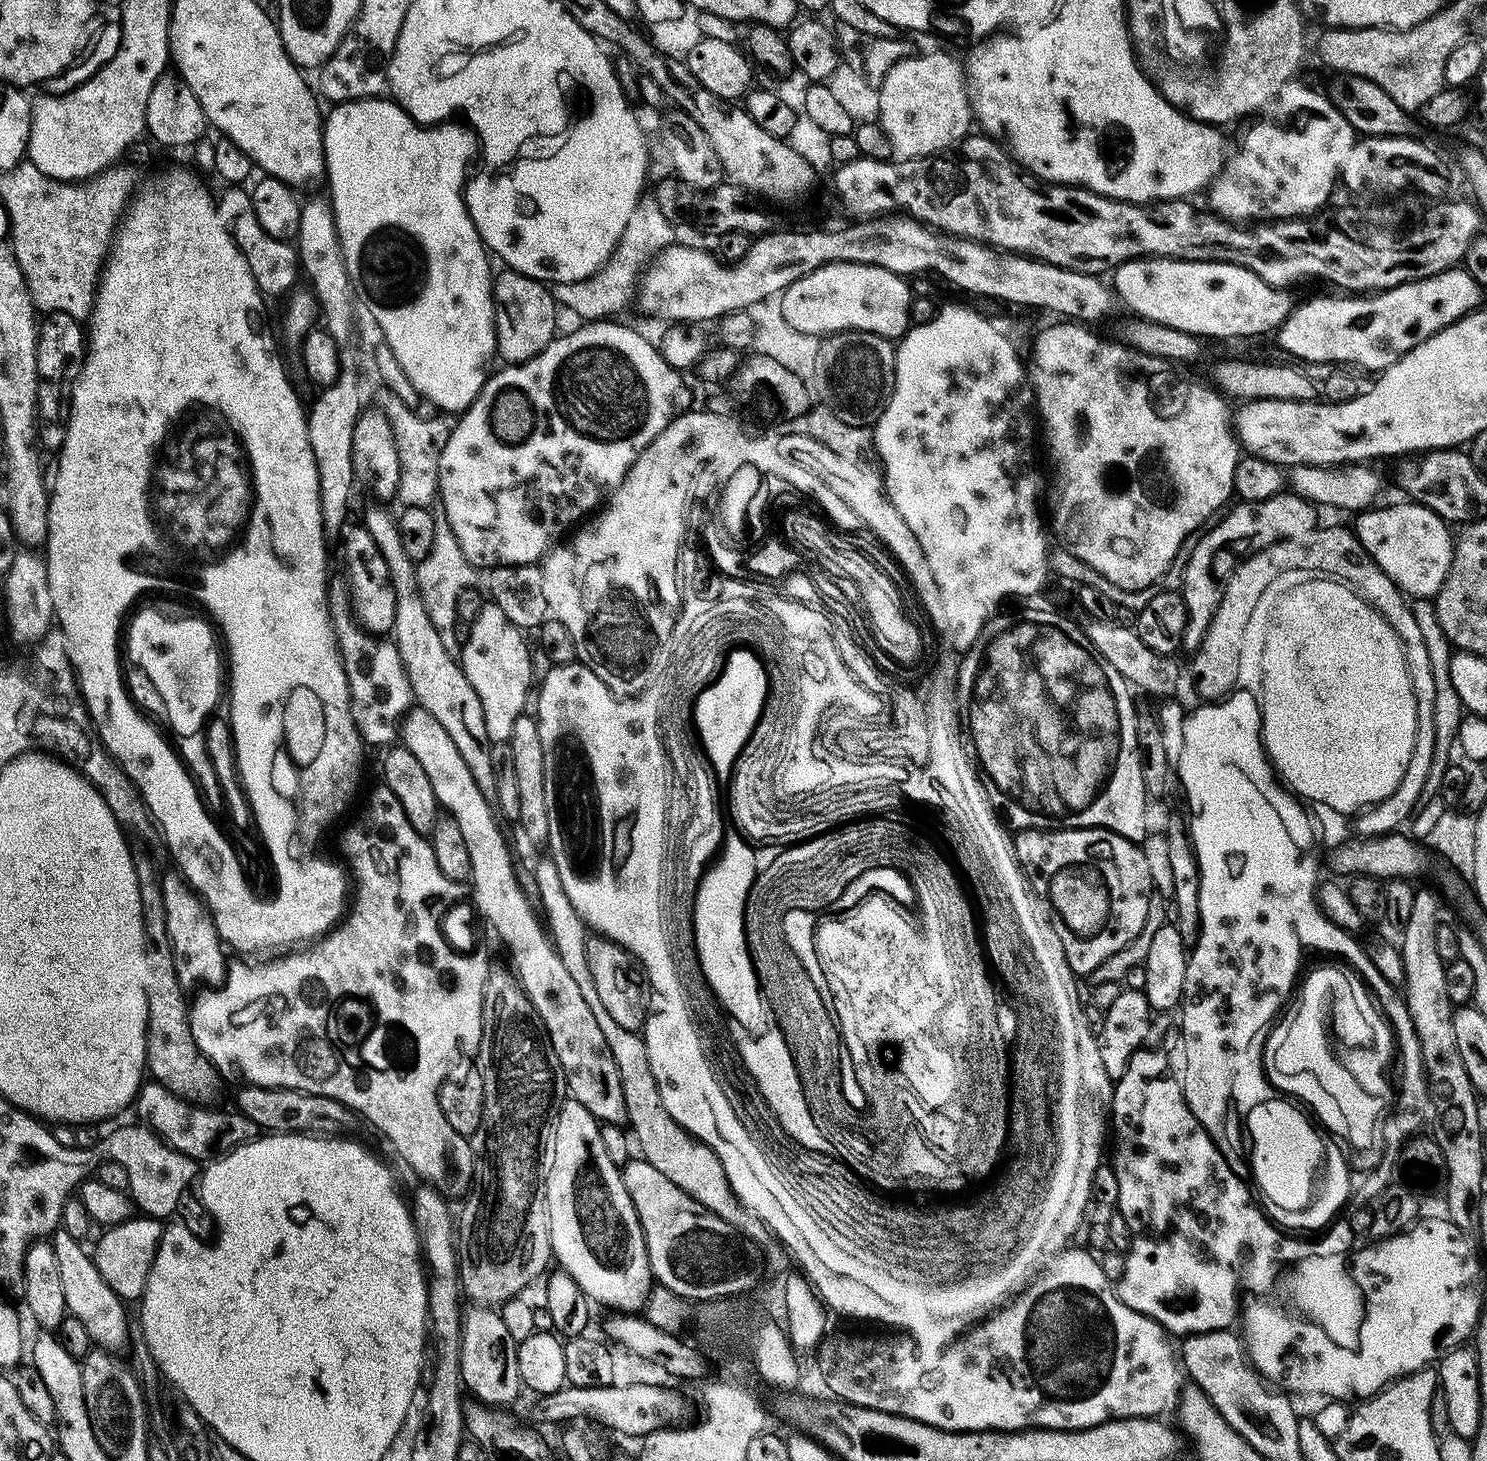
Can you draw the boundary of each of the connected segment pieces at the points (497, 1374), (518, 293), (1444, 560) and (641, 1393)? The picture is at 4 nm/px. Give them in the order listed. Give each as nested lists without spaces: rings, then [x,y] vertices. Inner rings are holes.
[[[472,1306],[463,1313],[461,1322],[461,1378],[463,1387],[473,1392],[479,1403],[491,1409],[504,1410],[525,1391],[522,1370],[518,1370],[518,1345],[510,1338],[506,1322],[491,1307]]]
[[[511,270],[497,275],[494,280],[492,299],[496,302],[496,347],[499,359],[505,365],[525,364],[546,346],[550,346],[557,339],[555,328],[556,297],[549,285],[541,280],[526,278],[522,274]]]
[[[1403,502],[1393,508],[1377,507],[1355,517],[1354,531],[1370,558],[1413,601],[1432,600],[1442,590],[1450,574],[1454,551],[1454,532],[1448,529],[1441,513],[1415,502]]]
[[[614,1385],[608,1387],[580,1388],[566,1386],[557,1394],[539,1396],[533,1399],[533,1403],[526,1412],[525,1420],[529,1425],[543,1428],[548,1424],[560,1424],[562,1422],[576,1422],[582,1417],[598,1418],[606,1427],[628,1436],[647,1439],[656,1432],[668,1427],[679,1425],[685,1410],[685,1400],[671,1387],[631,1386],[620,1388]]]

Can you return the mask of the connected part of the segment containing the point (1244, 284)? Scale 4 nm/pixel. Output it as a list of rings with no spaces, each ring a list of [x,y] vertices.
[[[1145,258],[1131,260],[1115,269],[1114,292],[1119,303],[1129,308],[1133,317],[1170,326],[1197,338],[1209,336],[1212,340],[1244,340],[1247,336],[1279,333],[1280,327],[1292,317],[1294,303],[1283,288],[1270,286],[1250,270],[1233,264],[1199,264],[1185,260]]]

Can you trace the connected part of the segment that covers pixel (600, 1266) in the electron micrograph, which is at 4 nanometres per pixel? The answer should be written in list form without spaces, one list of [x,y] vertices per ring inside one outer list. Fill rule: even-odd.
[[[571,1098],[565,1100],[565,1104],[563,1101],[559,1105],[554,1116],[554,1131],[550,1136],[552,1157],[548,1160],[548,1177],[542,1187],[545,1202],[550,1208],[550,1234],[555,1263],[570,1274],[574,1282],[578,1282],[589,1301],[597,1305],[605,1304],[608,1307],[606,1309],[617,1313],[643,1313],[649,1303],[648,1295],[654,1287],[654,1279],[646,1234],[643,1233],[638,1210],[626,1190],[621,1165],[610,1162],[610,1154],[606,1154],[600,1133],[602,1124],[578,1101]]]

